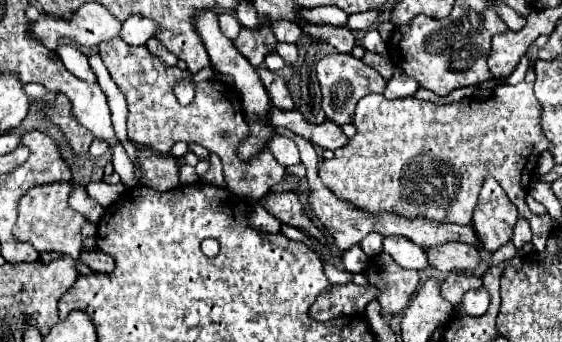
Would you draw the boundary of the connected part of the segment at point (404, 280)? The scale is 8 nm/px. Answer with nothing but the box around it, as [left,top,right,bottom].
[365,252,419,316]

